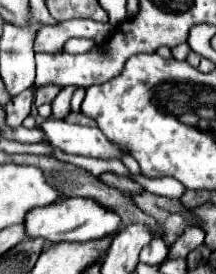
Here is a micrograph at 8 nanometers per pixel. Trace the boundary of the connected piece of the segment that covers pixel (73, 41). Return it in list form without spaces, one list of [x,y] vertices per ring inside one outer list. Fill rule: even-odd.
[[[69,38],[64,45],[63,50],[70,54],[82,54],[89,52],[96,43],[93,40],[85,40],[85,38]]]

